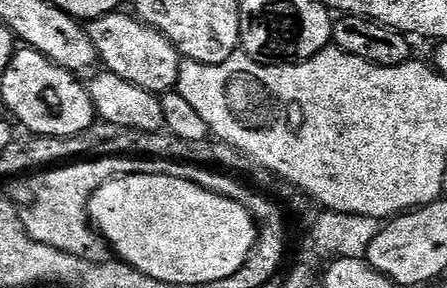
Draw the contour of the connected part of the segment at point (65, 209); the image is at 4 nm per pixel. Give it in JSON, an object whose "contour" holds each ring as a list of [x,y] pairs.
{"contour":[[[106,154],[103,160],[98,158],[82,158],[77,162],[66,162],[61,166],[51,167],[37,173],[38,181],[34,184],[34,193],[20,200],[22,225],[27,235],[40,244],[55,248],[58,244],[70,244],[70,220],[78,220],[78,212],[82,212],[82,204],[90,204],[92,194],[100,190],[100,186],[109,180],[119,180],[125,176],[178,176],[182,180],[190,180],[212,194],[220,194],[229,200],[237,200],[246,208],[257,210],[266,208],[270,200],[262,192],[253,192],[237,175],[209,167],[205,164],[187,164],[181,158],[135,158],[130,154]]]}

